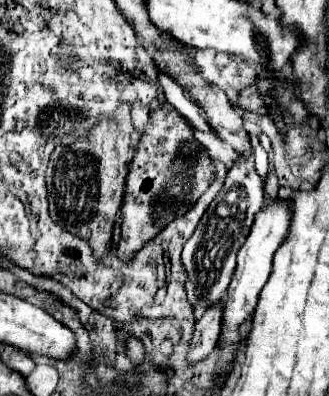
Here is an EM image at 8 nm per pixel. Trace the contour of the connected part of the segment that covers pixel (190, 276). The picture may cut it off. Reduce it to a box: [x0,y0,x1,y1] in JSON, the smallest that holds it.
[181,154,263,308]

